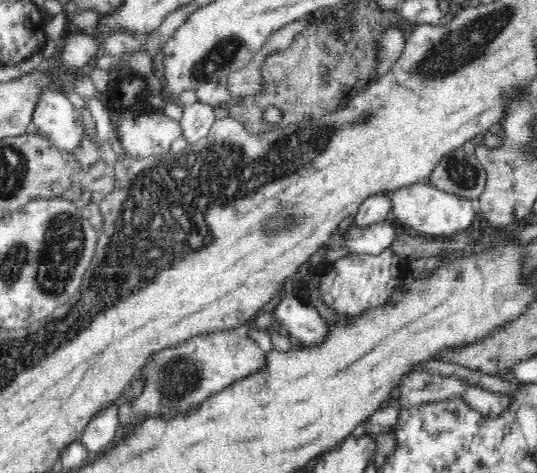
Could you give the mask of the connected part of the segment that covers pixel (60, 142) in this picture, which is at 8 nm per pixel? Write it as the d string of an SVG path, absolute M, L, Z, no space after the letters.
M54 87L40 90L31 122L34 122L42 136L68 155L76 149L84 128L82 114L62 90Z

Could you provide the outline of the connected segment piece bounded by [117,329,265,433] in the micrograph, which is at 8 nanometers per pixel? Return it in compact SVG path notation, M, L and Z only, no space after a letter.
M220 330L206 334L194 336L172 348L164 348L159 351L154 351L141 365L138 376L130 382L128 391L131 391L131 384L135 383L136 379L143 382L143 387L136 396L122 396L124 401L117 404L118 416L117 421L119 428L123 432L128 432L136 427L146 417L154 417L162 420L174 419L179 415L188 415L194 408L197 408L209 396L224 390L236 380L240 380L257 370L260 370L265 365L265 352L260 349L258 344L244 331L241 330Z

